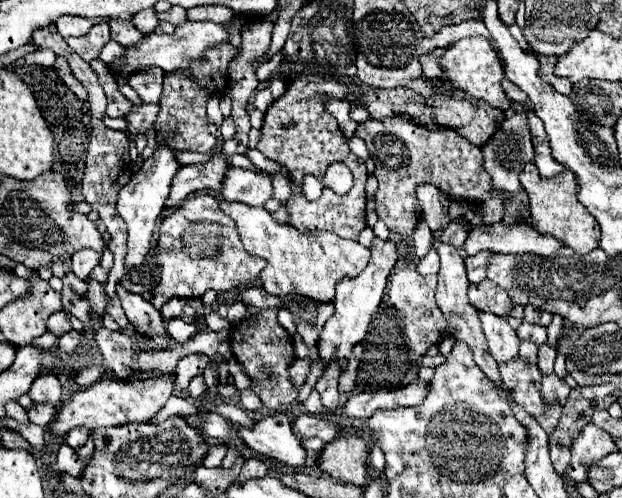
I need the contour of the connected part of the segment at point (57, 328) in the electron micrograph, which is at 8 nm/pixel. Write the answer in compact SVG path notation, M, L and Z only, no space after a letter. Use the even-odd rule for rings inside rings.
M56 312L48 318L48 332L52 332L54 336L62 336L66 332L72 330L72 324L70 324L70 318L64 314L64 312Z

